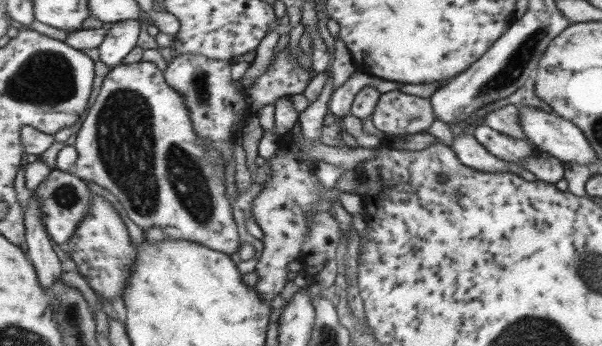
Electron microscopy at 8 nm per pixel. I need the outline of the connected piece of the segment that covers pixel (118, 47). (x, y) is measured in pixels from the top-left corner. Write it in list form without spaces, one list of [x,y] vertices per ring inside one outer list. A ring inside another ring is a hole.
[[[127,20],[116,23],[111,29],[107,30],[105,40],[98,46],[100,59],[113,68],[121,65],[121,61],[137,44],[141,21]]]

